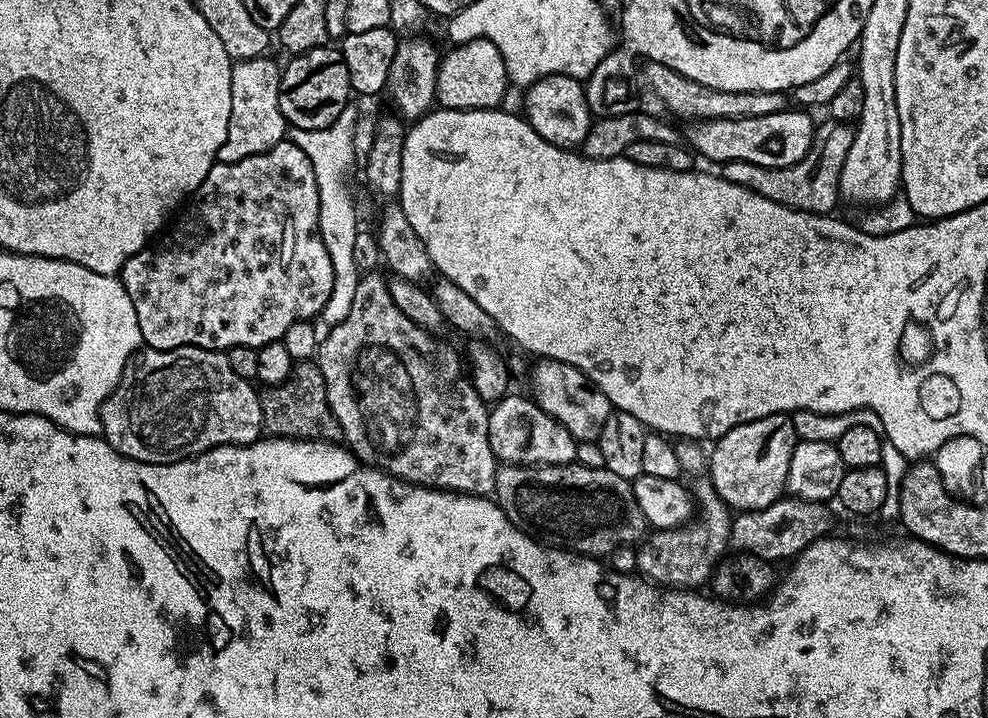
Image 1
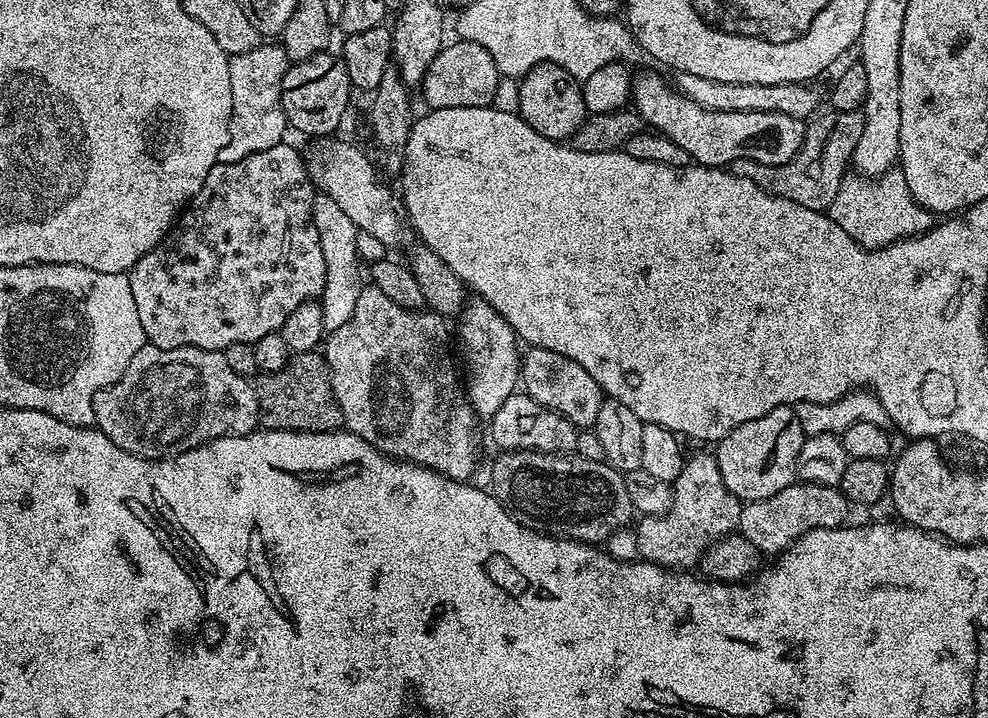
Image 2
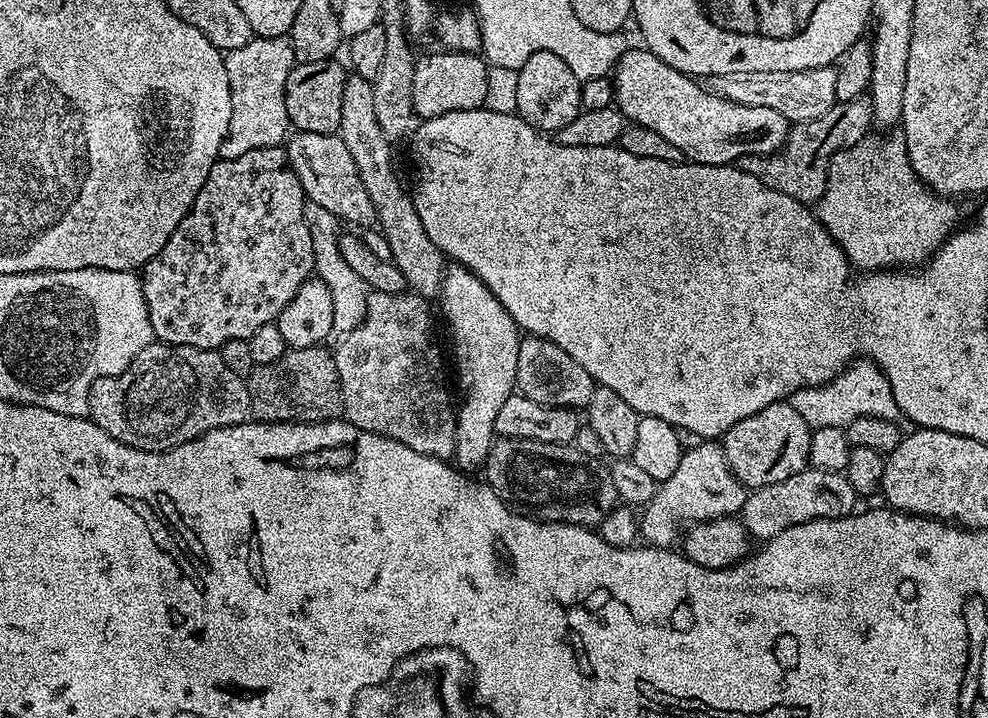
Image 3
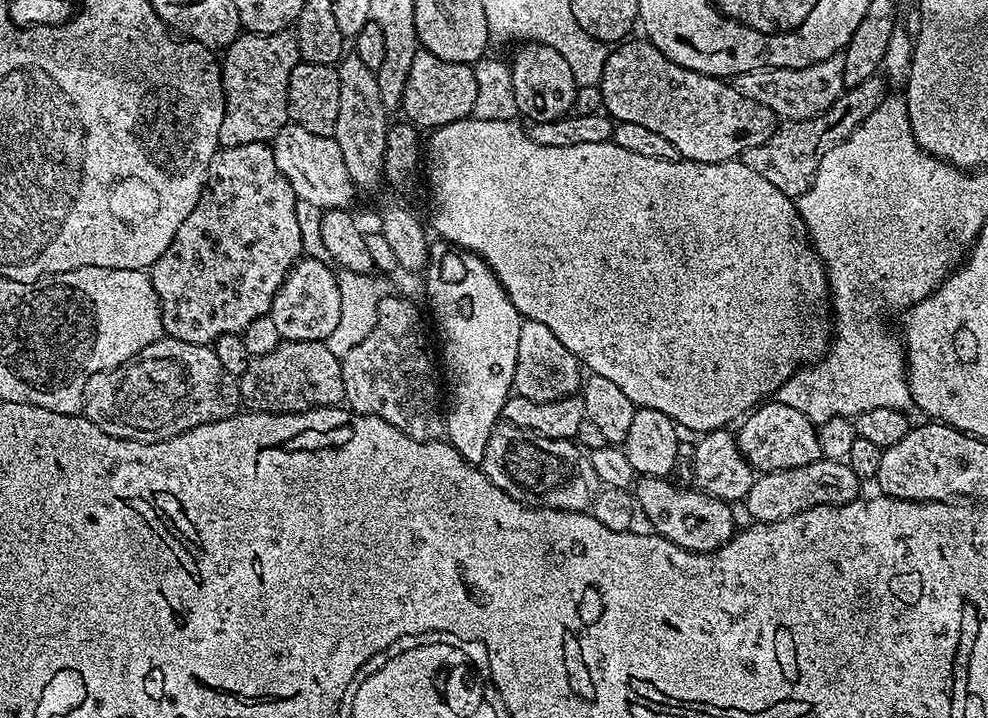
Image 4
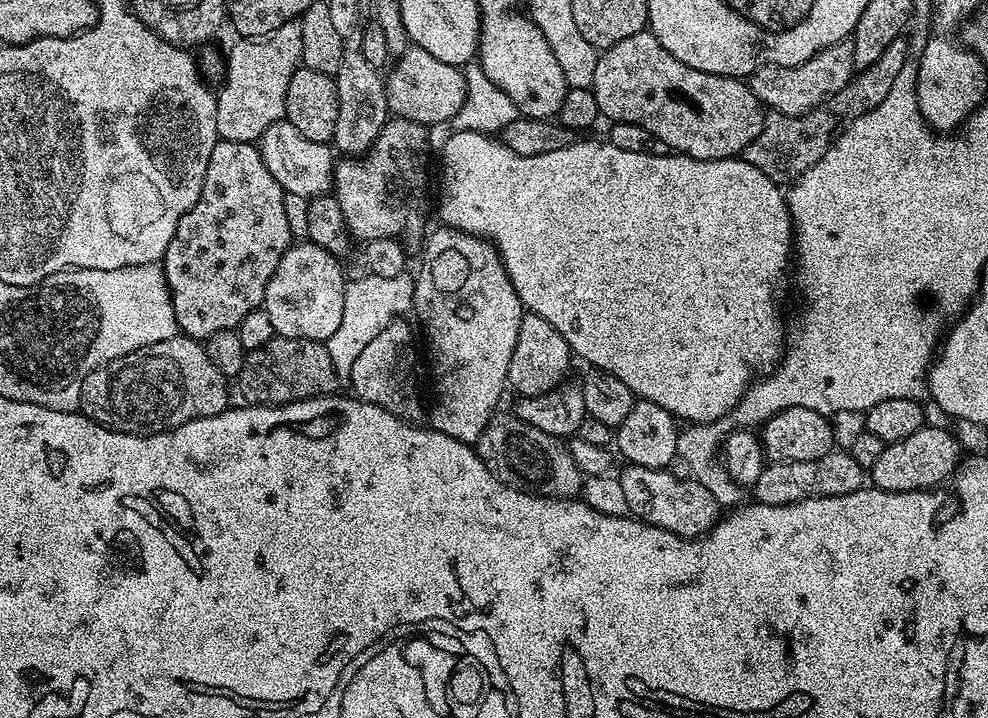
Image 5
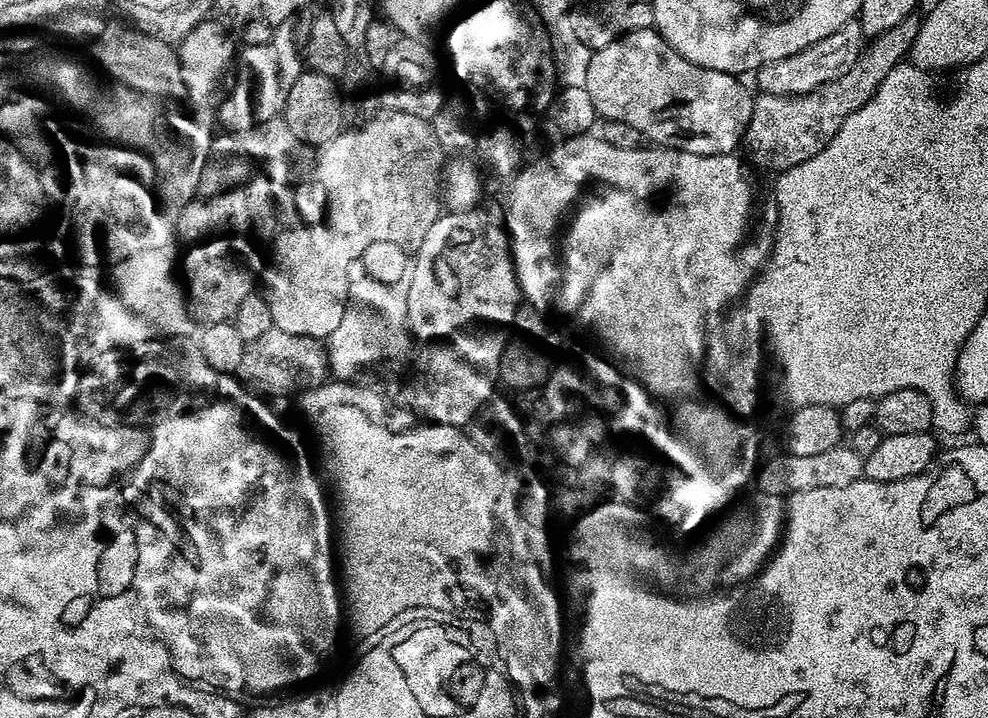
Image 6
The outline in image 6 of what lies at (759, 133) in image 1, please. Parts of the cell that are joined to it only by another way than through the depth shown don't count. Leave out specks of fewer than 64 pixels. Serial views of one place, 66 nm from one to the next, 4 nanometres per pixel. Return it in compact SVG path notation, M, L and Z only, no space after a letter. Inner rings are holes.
M650 27L633 28L631 32L625 32L624 35L619 36L614 42L610 42L610 46L602 46L595 49L590 58L590 71L586 74L586 86L584 88L590 90L590 99L594 102L594 110L601 121L613 120L614 122L626 122L630 126L634 126L634 130L638 130L638 134L642 134L645 141L662 148L677 148L690 154L726 156L735 153L737 151L736 147L741 147L752 118L754 96L753 93L748 93L747 86L740 80L743 79L739 75L723 72L722 70L710 70L706 66L698 66L694 62L682 58L682 54L678 54L678 50L674 50L660 37L660 33L656 31L655 27Z

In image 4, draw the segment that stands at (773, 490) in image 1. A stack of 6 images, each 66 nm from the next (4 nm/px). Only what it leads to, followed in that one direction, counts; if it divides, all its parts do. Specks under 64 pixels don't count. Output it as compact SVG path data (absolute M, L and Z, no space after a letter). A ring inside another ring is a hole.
M772 398L753 408L743 417L740 426L736 440L740 443L749 466L757 473L790 470L794 466L806 466L821 459L817 425L806 418L802 410L794 410L794 406L786 406L781 400Z

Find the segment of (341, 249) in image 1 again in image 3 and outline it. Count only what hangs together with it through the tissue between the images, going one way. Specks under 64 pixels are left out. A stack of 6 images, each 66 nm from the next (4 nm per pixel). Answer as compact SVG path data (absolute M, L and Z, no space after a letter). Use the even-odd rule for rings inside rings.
M308 202L304 205L304 221L306 226L310 226L310 242L314 246L314 262L316 263L314 272L330 290L330 298L334 298L334 326L332 336L339 338L350 334L364 321L366 314L366 302L370 291L368 284L350 270L346 264L346 258L342 258L340 253L340 238L342 235L341 221L330 210L325 210L322 206Z

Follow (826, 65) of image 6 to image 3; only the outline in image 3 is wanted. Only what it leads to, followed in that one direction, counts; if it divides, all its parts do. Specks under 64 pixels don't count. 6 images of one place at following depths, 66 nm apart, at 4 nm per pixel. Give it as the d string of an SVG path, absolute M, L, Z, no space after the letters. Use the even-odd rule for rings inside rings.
M835 67L790 70L789 72L751 72L750 74L714 74L707 77L706 87L715 96L738 102L742 106L767 106L778 110L792 124L817 120L837 104L834 90L838 87Z

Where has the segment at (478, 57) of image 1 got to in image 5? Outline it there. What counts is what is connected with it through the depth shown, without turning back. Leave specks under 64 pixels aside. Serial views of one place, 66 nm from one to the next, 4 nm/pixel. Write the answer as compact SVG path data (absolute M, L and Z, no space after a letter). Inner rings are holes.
M410 46L401 56L395 57L391 68L392 73L387 73L386 83L388 111L393 117L425 126L444 126L461 109L466 98L467 83L463 71L457 65L438 62L434 54L426 54L426 50Z

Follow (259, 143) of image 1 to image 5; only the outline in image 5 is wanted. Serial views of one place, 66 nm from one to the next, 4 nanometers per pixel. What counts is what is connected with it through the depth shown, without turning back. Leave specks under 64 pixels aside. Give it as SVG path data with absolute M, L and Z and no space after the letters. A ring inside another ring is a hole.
M294 19L278 26L278 30L274 30L269 36L240 38L237 41L229 50L228 56L226 52L226 71L216 92L216 134L221 140L250 144L259 141L261 134L274 126L274 122L285 119L286 90L290 90L290 78L301 67L302 26L299 19Z

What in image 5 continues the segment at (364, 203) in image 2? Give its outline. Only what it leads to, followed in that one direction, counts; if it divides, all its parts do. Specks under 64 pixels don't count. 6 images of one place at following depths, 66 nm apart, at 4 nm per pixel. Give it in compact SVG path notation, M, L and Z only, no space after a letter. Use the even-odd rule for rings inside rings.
M287 118L274 122L274 126L270 126L263 132L258 141L258 147L262 154L262 162L266 162L266 170L270 170L270 174L274 174L274 178L284 188L285 192L290 194L302 194L306 197L323 196L333 191L332 173L334 171L334 152L328 144L319 144L318 142L310 142L310 138L298 134L298 130Z

